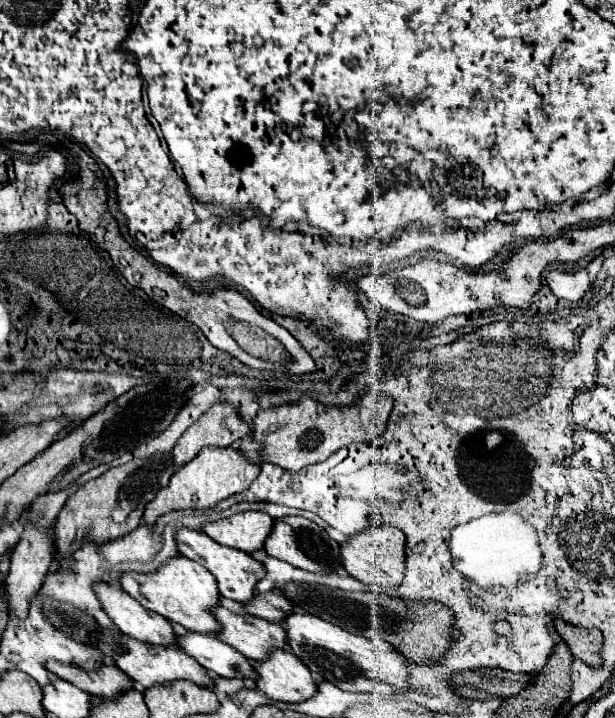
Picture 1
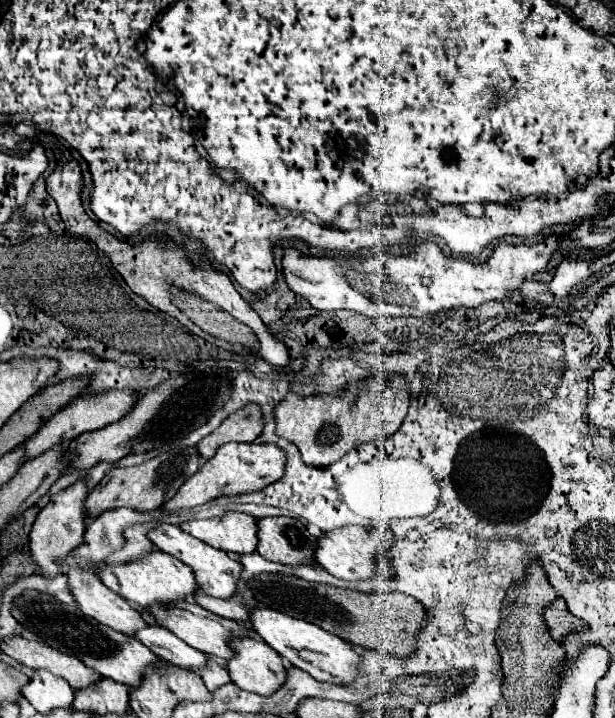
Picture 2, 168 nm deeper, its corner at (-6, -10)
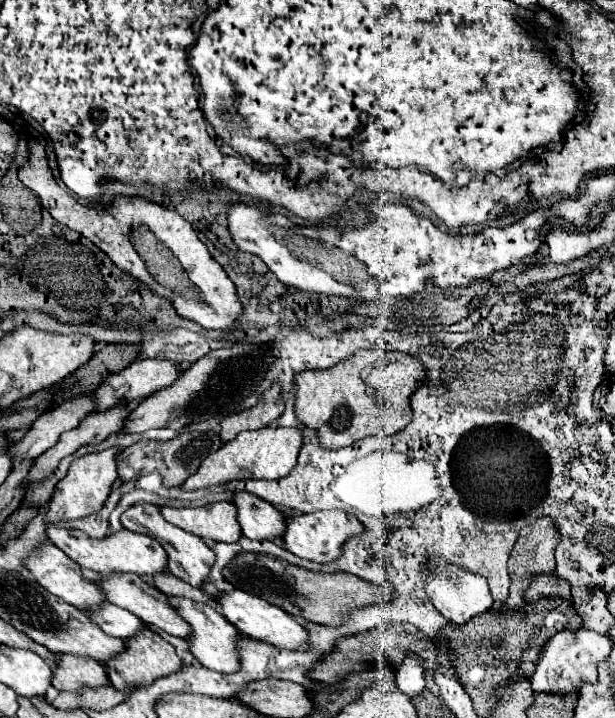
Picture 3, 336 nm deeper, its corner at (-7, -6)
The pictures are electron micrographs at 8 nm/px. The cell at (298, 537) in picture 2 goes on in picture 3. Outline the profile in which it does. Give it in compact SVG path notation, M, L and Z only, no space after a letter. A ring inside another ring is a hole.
M235 492L231 502L237 508L237 520L243 536L253 540L273 540L283 536L285 518L269 502L249 492Z

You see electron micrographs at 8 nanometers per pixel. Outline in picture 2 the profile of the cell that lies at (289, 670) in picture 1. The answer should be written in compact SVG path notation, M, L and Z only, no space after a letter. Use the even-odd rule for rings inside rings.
M236 638L230 646L236 654L228 662L228 672L236 686L262 696L270 696L284 686L288 678L284 660L264 640Z

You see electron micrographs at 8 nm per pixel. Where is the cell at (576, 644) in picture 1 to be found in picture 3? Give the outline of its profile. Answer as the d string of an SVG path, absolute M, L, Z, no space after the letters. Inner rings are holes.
M539 574L539 576L535 576L535 580L531 580L531 584L525 590L525 600L533 602L533 600L539 600L543 596L571 598L567 580L559 578L557 574Z

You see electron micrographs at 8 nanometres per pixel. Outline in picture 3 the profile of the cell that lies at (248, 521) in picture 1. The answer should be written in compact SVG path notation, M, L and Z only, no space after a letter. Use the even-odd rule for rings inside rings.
M213 502L203 508L169 508L169 506L159 506L161 516L203 538L203 540L215 540L215 542L237 542L241 536L239 522L237 522L237 510L233 502Z

